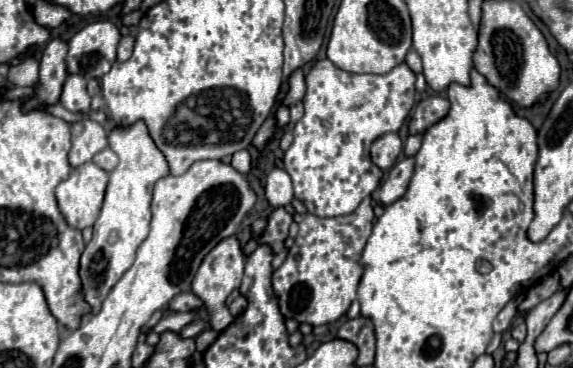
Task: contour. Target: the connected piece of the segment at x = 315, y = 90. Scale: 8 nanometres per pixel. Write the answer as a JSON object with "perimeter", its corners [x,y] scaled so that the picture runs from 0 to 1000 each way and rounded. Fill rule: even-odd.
{"perimeter":[[[572,160],[545,177],[534,204],[534,307],[513,340],[513,383],[492,427],[513,497],[513,535],[534,557],[538,579],[555,590],[607,584],[663,508],[670,470],[649,443],[646,394],[663,367],[705,340],[726,274],[723,220],[726,198],[709,171],[670,204],[611,204]]]}

